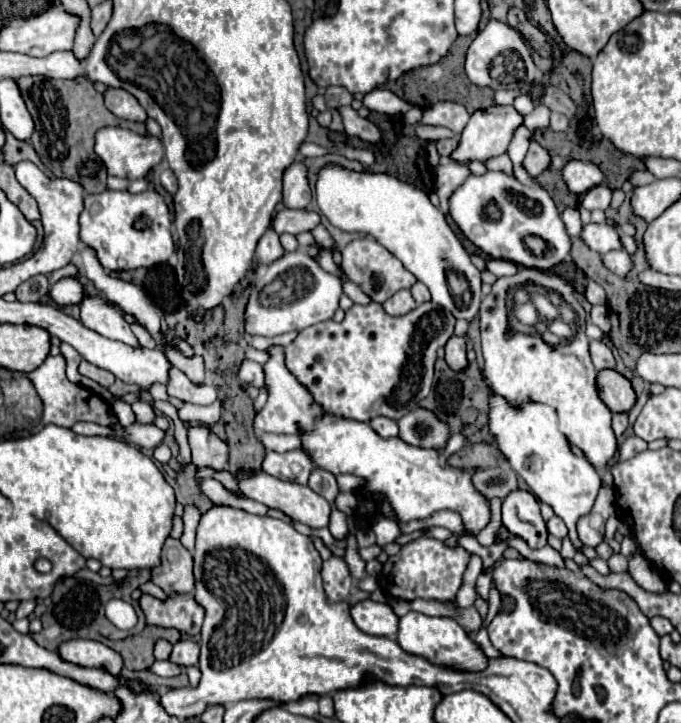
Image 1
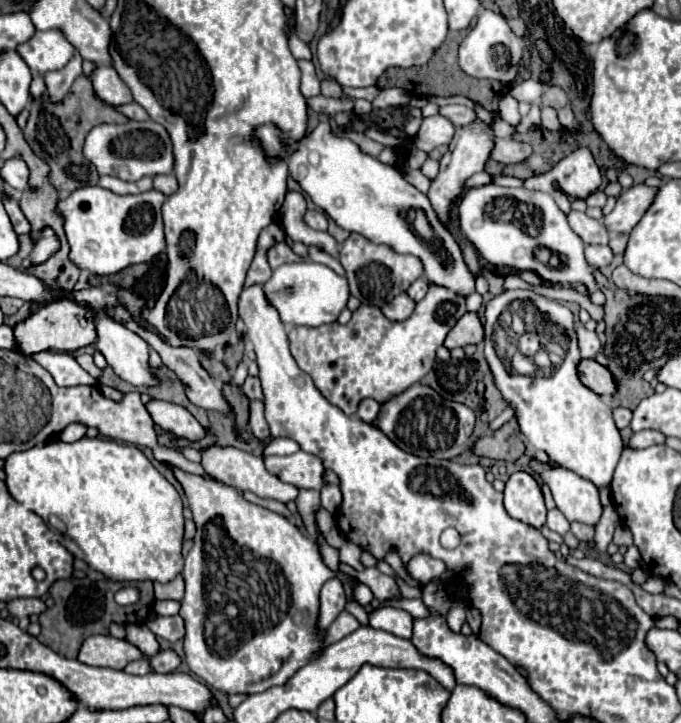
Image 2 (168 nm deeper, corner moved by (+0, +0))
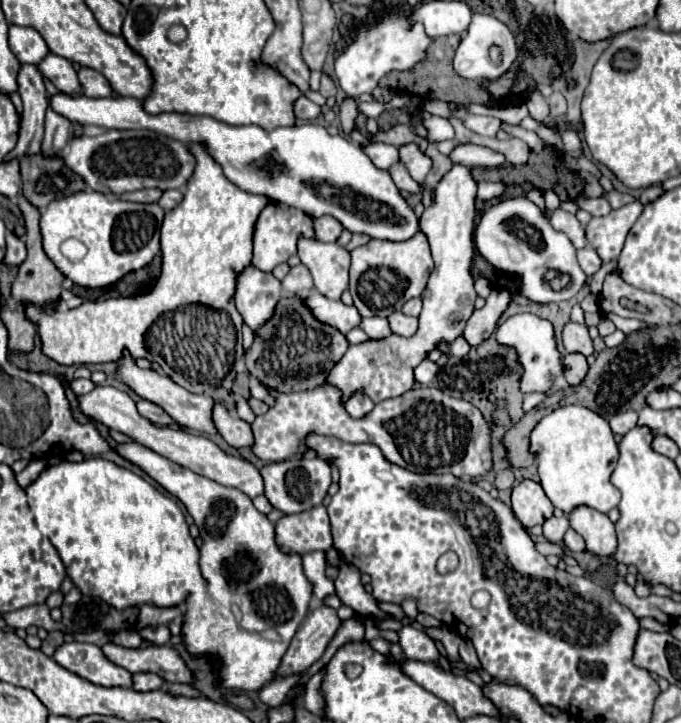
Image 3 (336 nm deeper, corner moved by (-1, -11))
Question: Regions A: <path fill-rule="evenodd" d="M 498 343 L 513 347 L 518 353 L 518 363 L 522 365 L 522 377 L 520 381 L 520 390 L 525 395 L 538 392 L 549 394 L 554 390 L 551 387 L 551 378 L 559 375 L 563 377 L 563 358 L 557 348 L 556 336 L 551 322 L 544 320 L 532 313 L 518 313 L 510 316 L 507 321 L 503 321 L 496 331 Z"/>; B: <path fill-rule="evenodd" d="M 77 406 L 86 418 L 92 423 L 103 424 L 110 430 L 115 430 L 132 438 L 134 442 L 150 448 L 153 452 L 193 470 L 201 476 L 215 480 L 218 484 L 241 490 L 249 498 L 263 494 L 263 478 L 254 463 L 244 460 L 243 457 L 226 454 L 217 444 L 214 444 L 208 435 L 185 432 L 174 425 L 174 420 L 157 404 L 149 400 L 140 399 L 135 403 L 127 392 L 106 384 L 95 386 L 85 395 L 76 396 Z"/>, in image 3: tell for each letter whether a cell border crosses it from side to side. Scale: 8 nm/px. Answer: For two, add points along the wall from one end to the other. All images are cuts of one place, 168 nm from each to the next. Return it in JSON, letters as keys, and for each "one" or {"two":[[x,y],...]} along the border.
{"A":"one","B":{"two":[[136,403],[136,409],[150,421],[159,425],[173,425]]}}

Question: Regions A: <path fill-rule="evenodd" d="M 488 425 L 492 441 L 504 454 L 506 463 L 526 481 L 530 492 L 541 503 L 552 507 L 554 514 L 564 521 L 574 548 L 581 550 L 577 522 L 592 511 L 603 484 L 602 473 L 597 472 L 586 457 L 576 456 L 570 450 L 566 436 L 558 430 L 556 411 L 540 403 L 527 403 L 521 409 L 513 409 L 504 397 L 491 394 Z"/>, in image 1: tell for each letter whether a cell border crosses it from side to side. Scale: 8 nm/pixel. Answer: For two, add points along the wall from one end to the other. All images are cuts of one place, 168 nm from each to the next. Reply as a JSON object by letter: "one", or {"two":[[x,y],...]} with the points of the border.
{"A":"one"}

